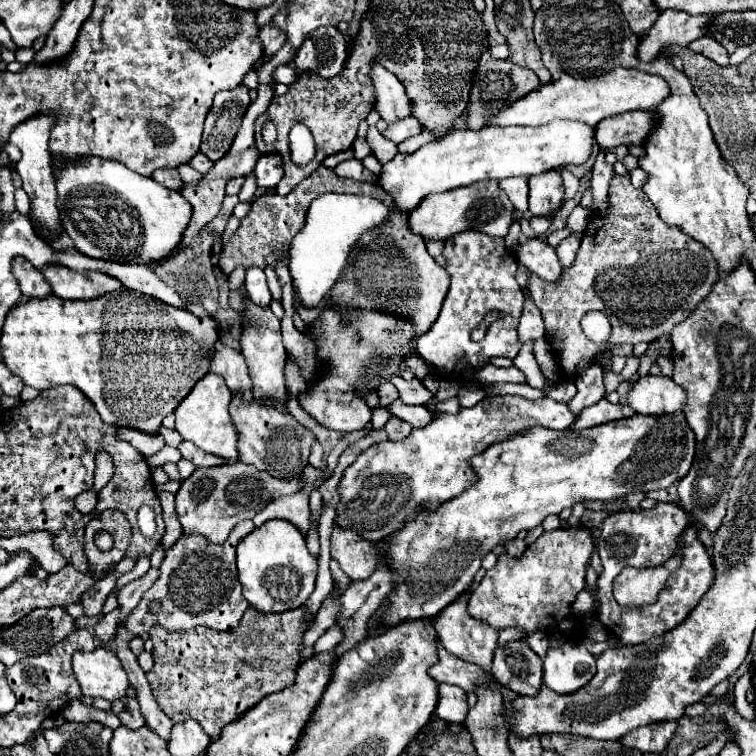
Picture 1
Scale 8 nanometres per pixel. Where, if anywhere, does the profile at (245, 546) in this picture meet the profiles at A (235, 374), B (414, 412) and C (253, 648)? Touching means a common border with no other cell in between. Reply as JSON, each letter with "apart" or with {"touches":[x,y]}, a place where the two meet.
{"A":"apart","B":"apart","C":{"touches":[275,611]}}

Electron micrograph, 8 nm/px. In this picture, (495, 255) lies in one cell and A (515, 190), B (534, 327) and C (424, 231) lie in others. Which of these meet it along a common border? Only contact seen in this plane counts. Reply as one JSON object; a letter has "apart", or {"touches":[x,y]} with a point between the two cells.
{"A":"apart","B":{"touches":[520,318]},"C":{"touches":[477,230]}}

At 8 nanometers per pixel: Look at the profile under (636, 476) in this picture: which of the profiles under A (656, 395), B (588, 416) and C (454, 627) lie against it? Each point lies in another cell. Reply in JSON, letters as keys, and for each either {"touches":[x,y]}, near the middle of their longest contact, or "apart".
{"A":{"touches":[657,415]},"B":{"touches":[601,423]},"C":{"touches":[448,604]}}

